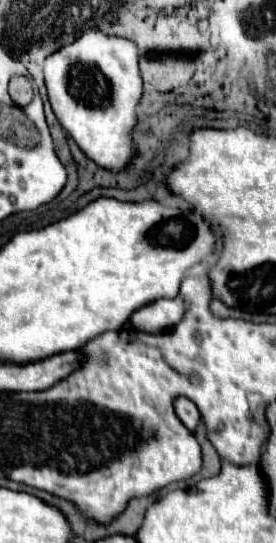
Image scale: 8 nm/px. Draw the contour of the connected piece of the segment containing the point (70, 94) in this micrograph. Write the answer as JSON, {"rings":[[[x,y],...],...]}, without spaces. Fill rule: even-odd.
{"rings":[[[88,31],[86,35],[76,39],[76,43],[62,47],[60,51],[52,53],[46,59],[44,77],[54,115],[58,117],[60,125],[70,133],[70,137],[76,141],[76,145],[100,167],[110,171],[124,171],[134,161],[136,155],[134,151],[136,149],[134,127],[138,123],[136,109],[144,93],[136,45],[122,37],[108,37],[102,31]]]}

